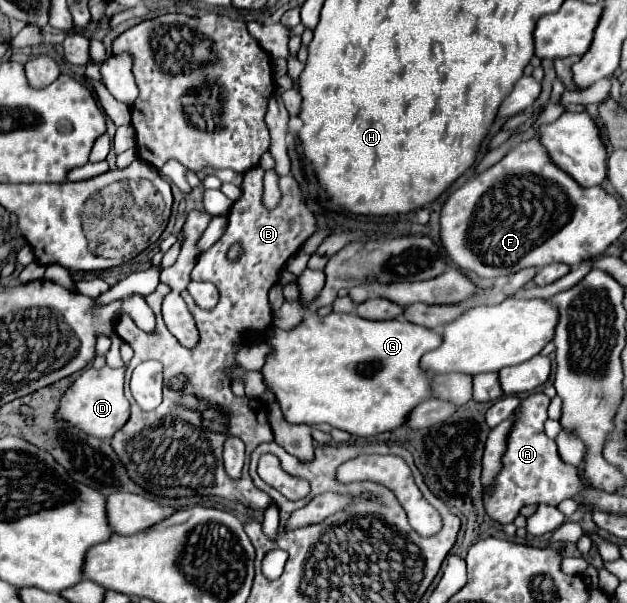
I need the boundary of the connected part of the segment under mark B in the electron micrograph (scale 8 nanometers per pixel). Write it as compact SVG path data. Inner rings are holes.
M254 167L248 173L244 173L240 185L242 195L238 201L234 201L230 209L226 233L212 245L212 249L200 253L192 269L192 277L196 277L196 281L210 281L216 285L216 289L220 291L218 305L210 311L202 311L192 301L190 293L182 291L182 299L186 301L198 325L200 343L194 349L186 349L178 343L178 339L170 331L166 331L160 313L160 303L170 293L170 287L164 283L160 283L156 291L144 297L158 321L158 333L154 337L140 331L130 319L130 315L120 315L114 325L116 335L134 349L134 357L126 367L126 397L130 401L130 419L118 431L116 435L118 441L114 439L112 445L118 457L122 457L122 463L126 465L130 477L138 485L160 497L218 495L230 501L238 501L254 511L264 511L274 503L266 493L262 493L252 483L248 475L248 463L244 465L240 479L230 479L224 471L222 459L208 459L208 457L222 457L224 441L228 437L238 437L244 441L246 459L250 459L250 453L260 443L274 439L270 423L266 419L266 405L262 401L250 401L248 397L236 397L230 389L230 377L226 371L238 365L236 349L242 345L246 333L266 333L266 329L270 329L272 309L268 305L268 291L276 283L286 259L292 253L296 253L318 229L316 217L304 205L300 187L290 175L280 177L278 181L282 193L280 203L274 209L266 209L262 205L264 195L262 175L264 175L262 167ZM234 243L240 245L242 253L236 261L230 261L228 251ZM146 359L156 359L164 365L164 401L160 403L158 409L150 413L142 411L136 405L128 385L134 367ZM188 397L194 397L192 399L194 403L190 401L188 405ZM208 411L212 411L214 415L208 415ZM180 441L182 449L186 451L190 443L196 443L196 455L190 455L196 459L180 459Z

